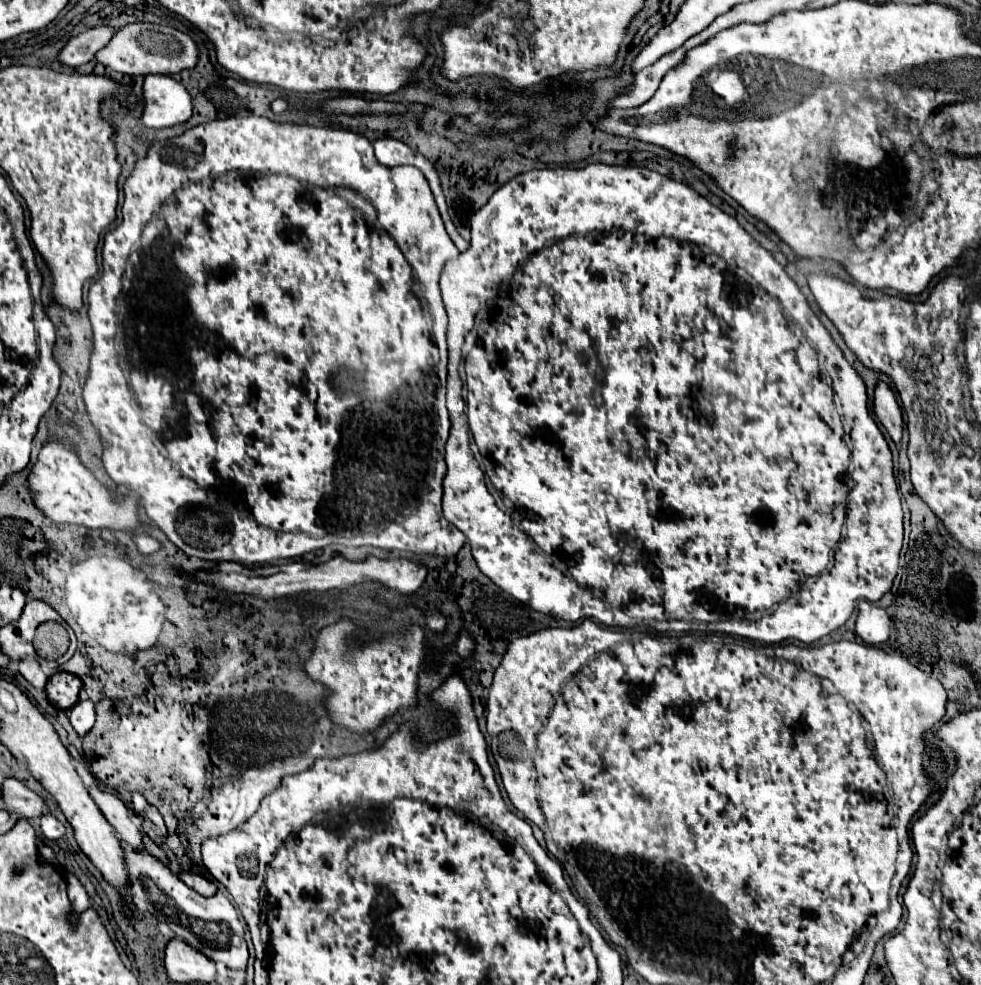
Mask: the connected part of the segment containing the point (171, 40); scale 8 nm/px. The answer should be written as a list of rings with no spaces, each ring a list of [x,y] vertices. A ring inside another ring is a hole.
[[[134,23],[118,29],[114,41],[106,45],[106,49],[98,51],[98,63],[104,67],[126,73],[126,75],[174,75],[184,69],[194,69],[198,63],[198,45],[194,39],[174,27],[168,25],[154,25],[154,23]]]

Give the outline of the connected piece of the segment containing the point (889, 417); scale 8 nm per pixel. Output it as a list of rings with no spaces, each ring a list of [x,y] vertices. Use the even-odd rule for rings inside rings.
[[[878,383],[874,391],[874,413],[892,437],[892,441],[898,445],[902,439],[902,411],[896,403],[894,393],[884,383]]]

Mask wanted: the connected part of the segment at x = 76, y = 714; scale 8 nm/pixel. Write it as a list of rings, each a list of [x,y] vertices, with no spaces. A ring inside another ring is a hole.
[[[86,699],[86,701],[78,701],[78,705],[74,705],[70,711],[68,711],[68,719],[74,727],[74,731],[84,737],[92,727],[94,727],[94,705]]]

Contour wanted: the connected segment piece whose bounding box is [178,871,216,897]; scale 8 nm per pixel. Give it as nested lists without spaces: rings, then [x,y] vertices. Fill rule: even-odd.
[[[182,871],[182,873],[178,873],[178,877],[180,877],[180,879],[182,879],[190,889],[194,889],[196,893],[200,893],[200,895],[204,895],[204,897],[212,897],[212,895],[216,893],[214,883],[212,883],[212,881],[208,881],[206,877],[198,875],[198,873]]]

